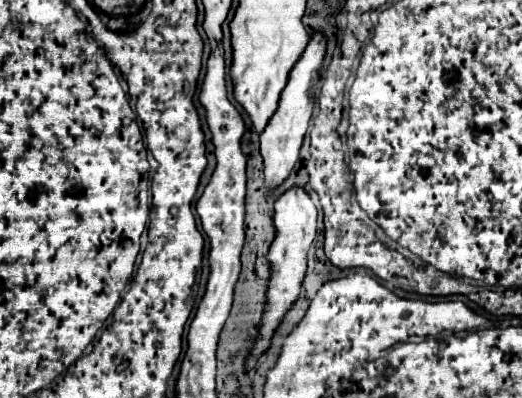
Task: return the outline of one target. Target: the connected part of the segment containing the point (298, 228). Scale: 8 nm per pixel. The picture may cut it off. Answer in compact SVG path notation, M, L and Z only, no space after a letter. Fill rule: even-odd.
M299 185L287 189L281 197L277 197L277 201L275 201L275 217L273 219L275 219L277 235L275 235L275 241L273 241L273 245L269 249L271 279L269 279L269 289L267 289L267 309L265 309L263 323L261 323L261 329L259 329L261 337L259 337L259 343L255 343L255 347L253 347L253 353L251 353L247 369L253 369L257 357L261 353L265 353L265 349L269 347L269 339L271 339L273 331L277 329L279 321L283 319L287 309L293 305L293 301L297 299L299 287L301 287L301 281L303 281L303 275L305 275L307 249L309 249L309 245L311 245L311 241L315 239L315 233L317 233L317 227L315 227L317 209L313 205L311 195Z

